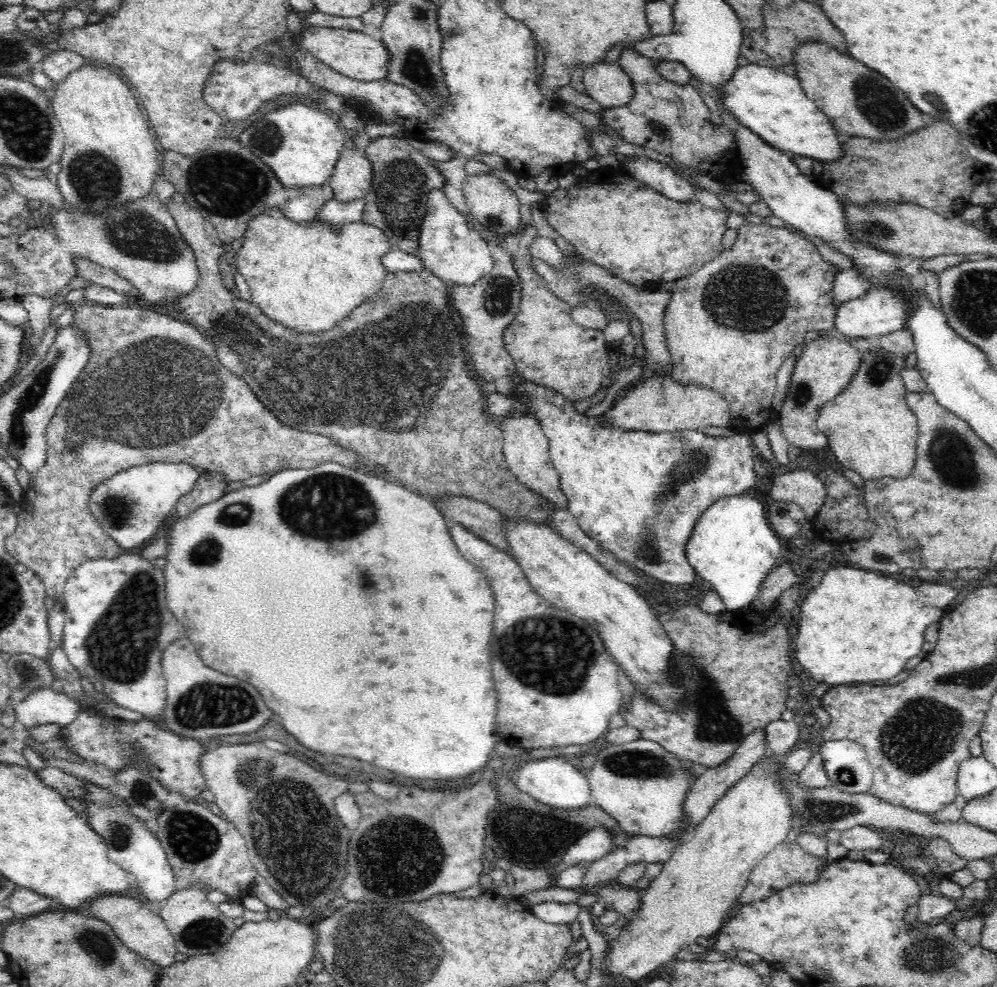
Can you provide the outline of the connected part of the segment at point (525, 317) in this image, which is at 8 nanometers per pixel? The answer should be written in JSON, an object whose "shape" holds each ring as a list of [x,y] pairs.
{"shape":[[[532,224],[520,231],[517,235],[510,232],[503,236],[503,246],[505,251],[511,256],[514,268],[518,273],[521,282],[521,299],[518,314],[510,322],[510,326],[504,330],[504,344],[508,355],[515,362],[515,371],[528,382],[538,386],[546,387],[556,391],[558,395],[568,399],[568,401],[579,402],[582,399],[588,400],[595,396],[605,382],[605,379],[612,375],[610,367],[609,349],[611,343],[606,342],[606,338],[601,330],[584,328],[576,325],[571,317],[572,307],[562,300],[556,293],[552,293],[546,285],[542,276],[536,273],[532,265],[533,256],[530,254],[530,244],[537,236],[537,228]]]}

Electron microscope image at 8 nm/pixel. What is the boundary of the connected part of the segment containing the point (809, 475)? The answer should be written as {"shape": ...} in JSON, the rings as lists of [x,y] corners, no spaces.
{"shape":[[[793,467],[788,473],[773,479],[770,496],[774,501],[790,501],[801,506],[808,520],[812,520],[824,504],[827,495],[825,484],[814,472]]]}

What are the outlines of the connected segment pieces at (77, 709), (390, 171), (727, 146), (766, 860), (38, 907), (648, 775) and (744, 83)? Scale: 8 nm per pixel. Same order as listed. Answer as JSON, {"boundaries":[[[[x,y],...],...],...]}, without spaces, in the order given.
{"boundaries":[[[[38,688],[30,692],[30,696],[15,704],[14,708],[18,725],[26,729],[44,724],[58,724],[66,728],[82,710],[80,702],[53,688]]],[[[397,136],[371,139],[364,153],[371,160],[373,179],[370,190],[363,198],[365,207],[361,221],[377,226],[387,234],[394,249],[419,257],[418,238],[420,226],[426,216],[428,193],[445,187],[445,178],[437,169],[436,160],[424,156]]],[[[623,49],[619,65],[632,79],[634,96],[626,106],[604,108],[603,122],[614,128],[622,140],[670,156],[672,160],[717,182],[726,183],[727,178],[740,175],[742,164],[736,153],[734,130],[727,125],[714,125],[697,87],[669,81],[659,74],[657,63],[635,50]]],[[[788,842],[781,843],[773,852],[768,853],[761,861],[750,876],[748,885],[738,897],[740,904],[750,904],[756,900],[764,900],[768,896],[776,894],[780,890],[794,884],[806,885],[818,883],[821,880],[823,868],[826,868],[827,860],[824,857],[816,857],[810,852],[806,852],[802,846],[797,843],[788,844]]],[[[27,888],[14,890],[12,894],[2,902],[16,914],[16,918],[33,916],[37,913],[57,909],[57,900],[46,898],[37,892],[32,892]]],[[[643,738],[626,744],[602,745],[599,748],[604,750],[596,752],[594,767],[586,771],[592,804],[602,808],[618,822],[620,839],[631,836],[656,836],[657,838],[669,836],[673,840],[683,841],[689,839],[696,828],[684,815],[684,800],[696,776],[684,767],[682,760],[668,752],[658,742]]],[[[754,63],[738,65],[723,86],[723,108],[739,124],[780,151],[790,150],[794,154],[824,161],[833,161],[842,156],[844,136],[838,140],[840,134],[804,94],[800,79],[779,68]]]]}

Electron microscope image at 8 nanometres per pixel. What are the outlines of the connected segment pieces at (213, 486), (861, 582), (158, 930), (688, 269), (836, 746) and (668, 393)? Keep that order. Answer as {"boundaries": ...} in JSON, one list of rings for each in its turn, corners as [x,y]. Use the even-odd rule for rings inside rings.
{"boundaries":[[[[206,470],[202,471],[196,486],[192,488],[192,492],[182,496],[181,500],[178,500],[178,504],[176,504],[176,514],[178,514],[179,520],[190,516],[200,506],[222,498],[226,486],[230,486],[230,482],[224,480],[221,474]]],[[[834,568],[830,570],[822,584],[816,586],[804,600],[798,624],[798,638],[795,638],[794,655],[801,668],[808,670],[816,682],[832,685],[852,685],[872,683],[872,680],[890,680],[898,676],[906,662],[914,658],[924,644],[926,628],[942,618],[942,609],[920,601],[915,588],[898,582],[890,576],[860,568]]],[[[124,894],[102,896],[92,900],[83,912],[110,924],[120,941],[142,958],[151,960],[163,968],[168,968],[176,962],[174,956],[177,953],[177,947],[168,925],[160,914],[150,911],[138,898]]],[[[606,176],[596,184],[578,184],[553,192],[540,206],[547,220],[585,260],[610,270],[630,284],[670,282],[692,274],[723,250],[722,235],[730,210],[714,210],[700,201],[678,204],[634,177]]],[[[846,739],[823,741],[818,751],[831,786],[852,794],[868,793],[873,783],[873,770],[858,743]]],[[[667,374],[654,375],[628,389],[602,414],[601,420],[620,430],[632,432],[680,432],[706,426],[732,427],[729,404],[718,392],[700,385],[682,385]]]]}

